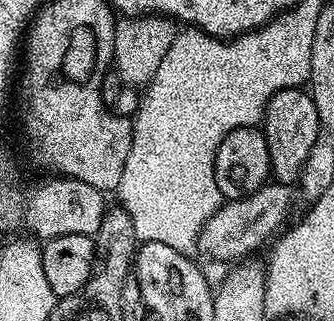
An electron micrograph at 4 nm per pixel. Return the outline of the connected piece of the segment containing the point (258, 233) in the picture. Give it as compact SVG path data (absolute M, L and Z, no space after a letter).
M266 183L259 191L241 201L225 201L199 230L199 249L217 261L237 263L248 258L245 257L248 253L255 252L265 240L268 242L282 228L280 225L288 219L293 209L293 193L295 197L293 185Z

